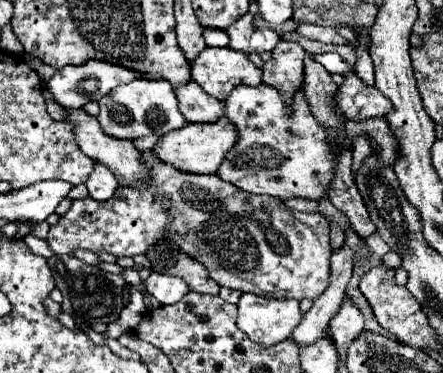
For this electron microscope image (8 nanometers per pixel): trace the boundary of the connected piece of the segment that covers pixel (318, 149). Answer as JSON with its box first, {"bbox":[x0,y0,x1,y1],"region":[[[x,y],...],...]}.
{"bbox":[216,82,400,200],"region":[[[264,82],[258,86],[236,86],[224,104],[226,118],[238,128],[238,142],[230,154],[226,154],[216,174],[250,194],[268,194],[282,200],[328,198],[338,154],[346,148],[352,150],[358,136],[366,136],[370,142],[378,144],[374,156],[382,166],[394,166],[400,154],[400,142],[384,118],[366,118],[356,122],[338,110],[336,116],[342,120],[342,128],[336,138],[330,140],[328,130],[312,114],[304,90],[298,90],[298,94],[290,98],[290,106],[284,106],[284,98],[274,90],[274,86],[266,86]]]}

